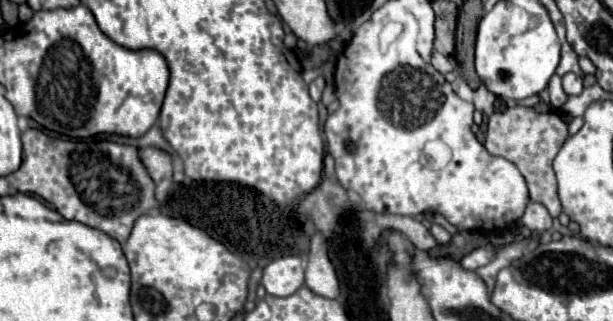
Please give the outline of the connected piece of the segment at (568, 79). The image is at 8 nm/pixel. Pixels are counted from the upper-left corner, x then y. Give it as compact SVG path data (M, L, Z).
M566 74L562 78L562 86L564 86L564 92L568 96L578 96L582 94L582 78L576 76L576 74Z

